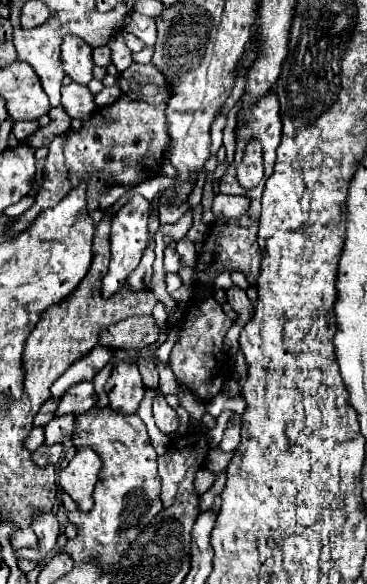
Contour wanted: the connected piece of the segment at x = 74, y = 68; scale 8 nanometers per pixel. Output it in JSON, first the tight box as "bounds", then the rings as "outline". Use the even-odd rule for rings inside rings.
{"bounds":[62,36,92,84],"outline":[[[66,36],[62,42],[62,64],[64,72],[78,84],[88,84],[92,80],[92,48],[76,36]]]}

